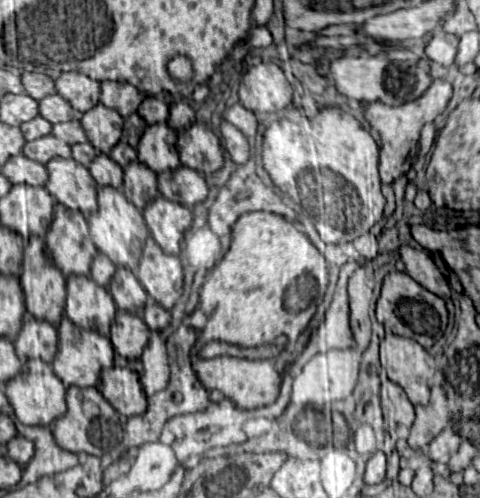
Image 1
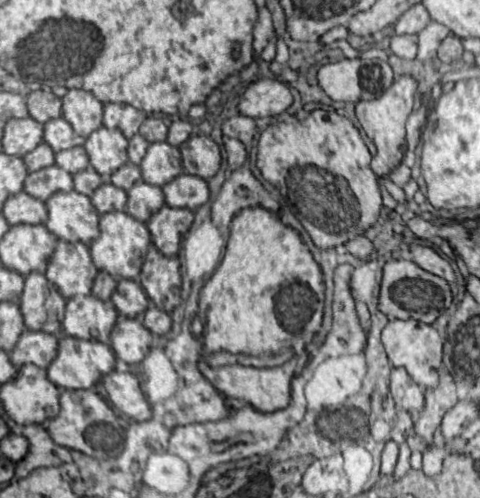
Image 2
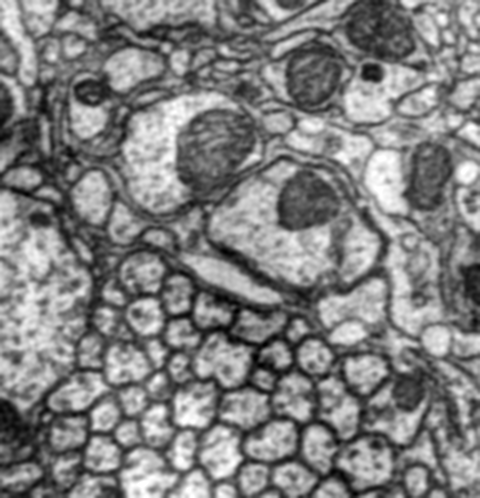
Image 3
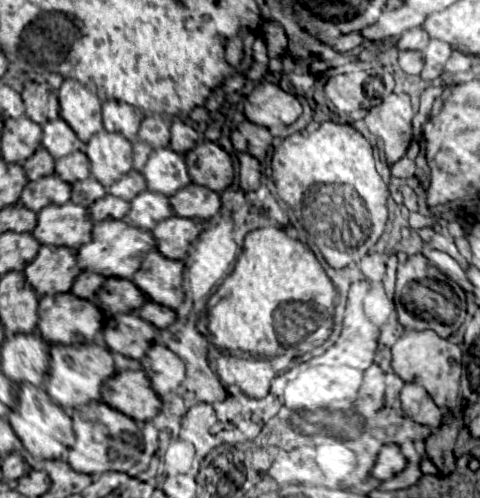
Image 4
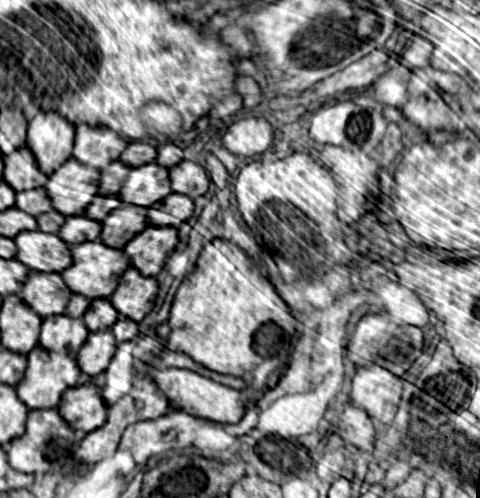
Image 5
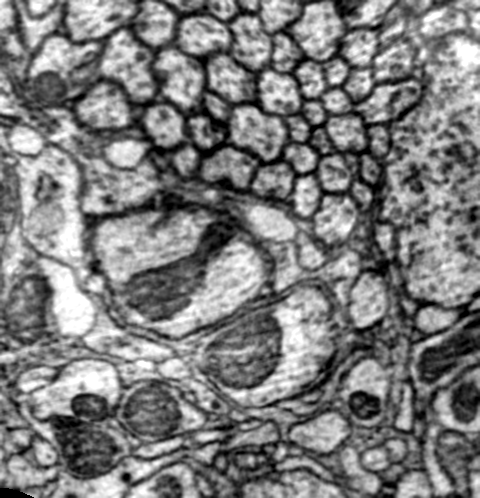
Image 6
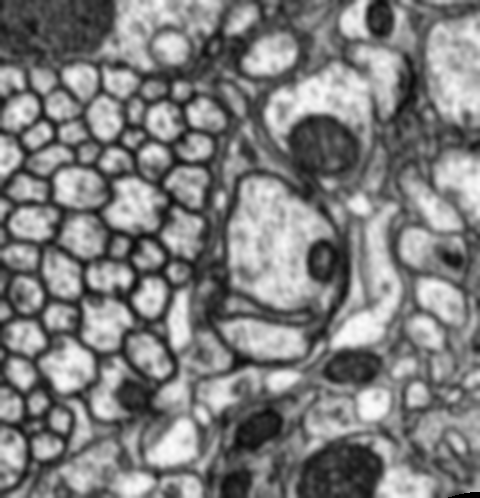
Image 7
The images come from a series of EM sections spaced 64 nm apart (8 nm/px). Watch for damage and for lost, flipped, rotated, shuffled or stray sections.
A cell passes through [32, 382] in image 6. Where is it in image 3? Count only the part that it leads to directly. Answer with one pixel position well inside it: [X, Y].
[415, 104]

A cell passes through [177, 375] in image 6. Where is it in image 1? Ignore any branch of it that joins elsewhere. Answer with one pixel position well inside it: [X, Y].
[368, 246]

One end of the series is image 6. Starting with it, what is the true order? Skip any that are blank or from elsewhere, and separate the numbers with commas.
6, 3, 4, 2, 1, 5, 7

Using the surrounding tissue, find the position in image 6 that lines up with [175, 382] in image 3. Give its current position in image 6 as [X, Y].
[301, 115]

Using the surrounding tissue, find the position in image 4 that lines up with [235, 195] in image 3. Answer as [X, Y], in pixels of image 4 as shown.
[300, 250]

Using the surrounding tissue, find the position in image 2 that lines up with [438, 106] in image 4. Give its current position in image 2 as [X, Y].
[438, 104]

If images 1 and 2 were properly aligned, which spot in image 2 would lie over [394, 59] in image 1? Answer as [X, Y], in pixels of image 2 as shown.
[363, 58]

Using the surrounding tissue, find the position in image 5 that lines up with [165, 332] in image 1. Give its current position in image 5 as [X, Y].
[132, 343]

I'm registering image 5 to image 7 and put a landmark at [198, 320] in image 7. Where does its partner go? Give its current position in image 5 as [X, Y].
[136, 371]

